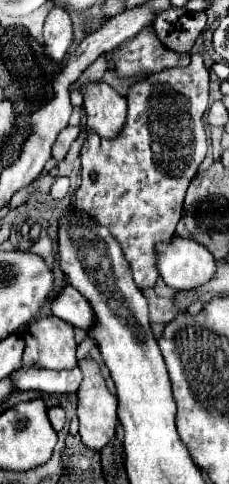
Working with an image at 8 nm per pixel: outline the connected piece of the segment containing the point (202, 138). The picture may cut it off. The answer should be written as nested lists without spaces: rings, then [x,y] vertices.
[[[192,53],[190,67],[166,69],[136,83],[128,93],[128,119],[124,131],[116,139],[100,139],[96,133],[90,133],[80,151],[82,185],[76,191],[74,207],[90,211],[100,225],[110,227],[110,233],[122,245],[124,257],[130,263],[134,281],[140,289],[154,287],[158,279],[154,245],[158,241],[172,239],[182,217],[184,193],[206,155],[206,131],[202,115],[208,109],[208,73],[210,71],[204,65],[204,57],[200,53]]]

